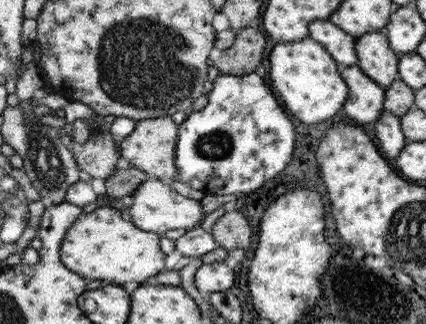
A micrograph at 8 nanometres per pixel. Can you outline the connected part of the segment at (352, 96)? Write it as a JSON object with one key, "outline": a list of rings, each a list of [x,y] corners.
{"outline":[[[357,66],[340,69],[339,73],[348,88],[348,97],[342,103],[344,113],[359,124],[374,123],[383,111],[384,89]]]}

